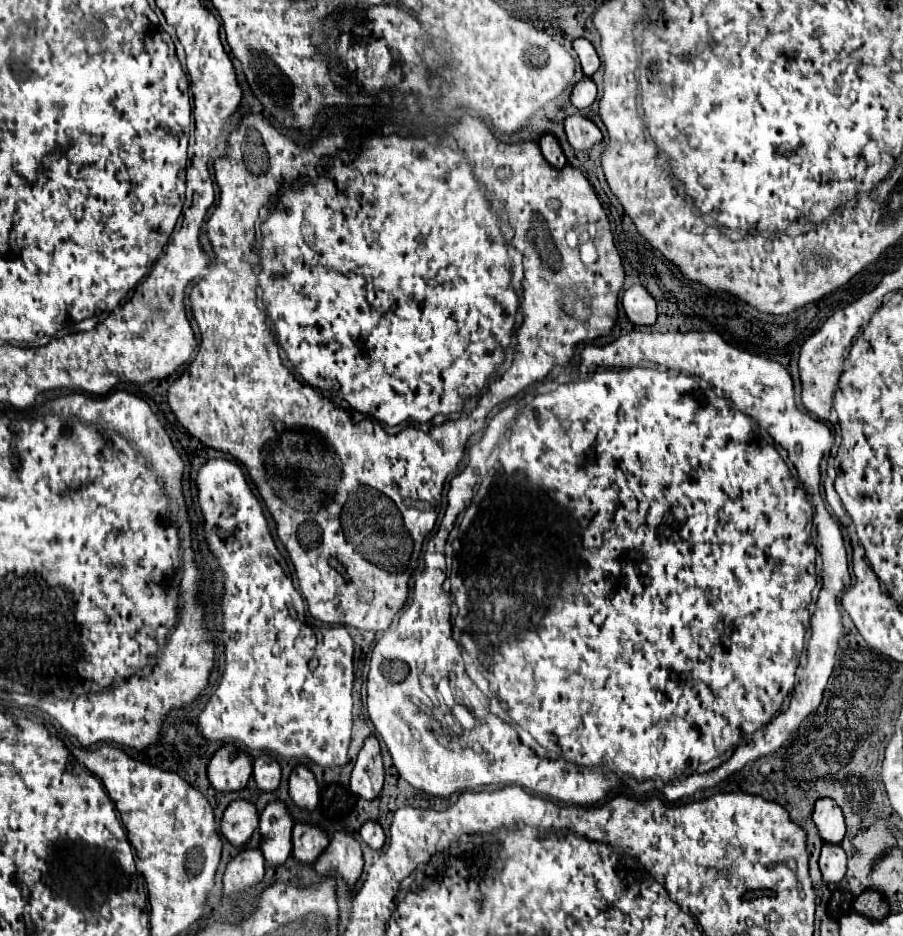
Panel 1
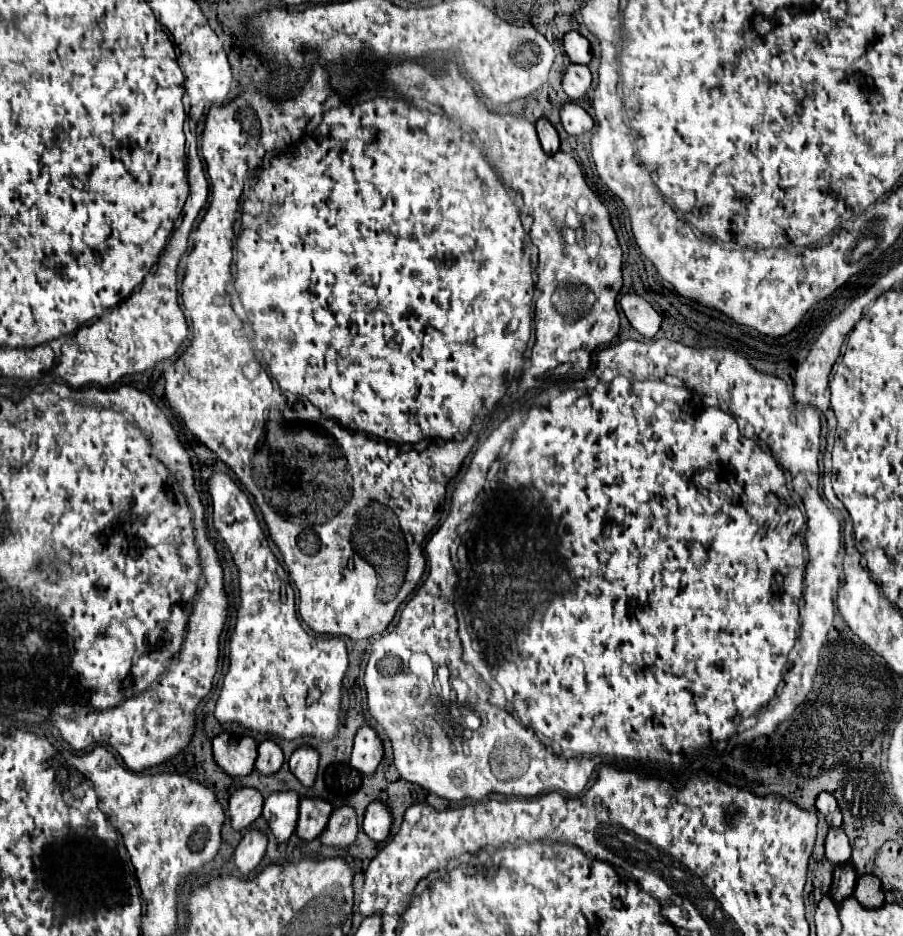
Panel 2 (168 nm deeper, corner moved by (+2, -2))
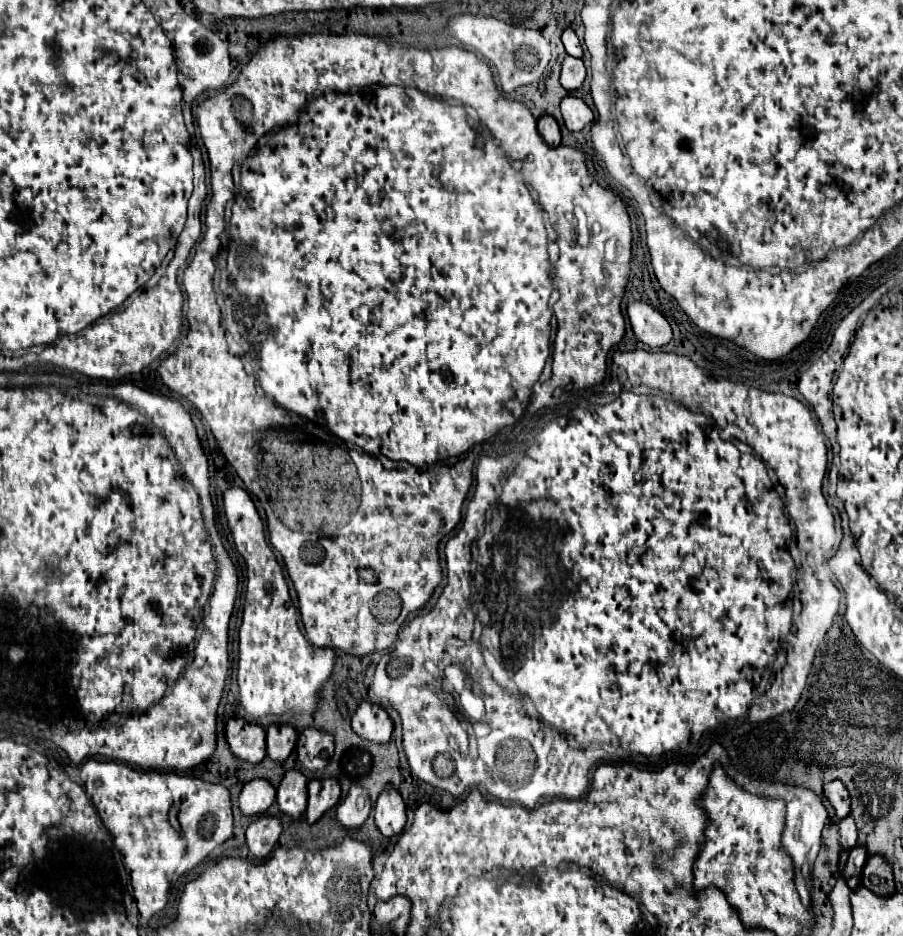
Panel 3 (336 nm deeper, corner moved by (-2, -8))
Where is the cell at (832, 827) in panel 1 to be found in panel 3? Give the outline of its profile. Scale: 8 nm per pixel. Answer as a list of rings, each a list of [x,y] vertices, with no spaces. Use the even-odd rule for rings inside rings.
[[[832,781],[828,785],[824,785],[824,797],[830,801],[830,805],[836,811],[838,819],[844,819],[850,813],[850,799],[848,799],[848,791],[844,785],[840,785],[840,781]]]

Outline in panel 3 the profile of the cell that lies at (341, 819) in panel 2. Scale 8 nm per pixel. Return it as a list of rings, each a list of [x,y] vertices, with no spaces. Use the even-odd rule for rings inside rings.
[[[352,787],[348,797],[338,803],[336,817],[344,829],[358,829],[370,815],[368,793],[360,787]]]

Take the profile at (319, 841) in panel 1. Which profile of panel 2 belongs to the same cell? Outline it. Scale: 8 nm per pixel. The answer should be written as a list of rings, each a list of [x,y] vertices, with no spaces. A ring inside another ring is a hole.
[[[302,797],[296,835],[306,841],[316,839],[324,831],[330,813],[332,813],[332,805],[328,801],[320,801],[316,797]]]

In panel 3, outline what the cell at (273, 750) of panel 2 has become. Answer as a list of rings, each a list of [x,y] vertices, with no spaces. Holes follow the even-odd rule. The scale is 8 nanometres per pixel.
[[[270,725],[266,731],[266,751],[274,763],[284,763],[296,745],[296,731],[292,727]]]

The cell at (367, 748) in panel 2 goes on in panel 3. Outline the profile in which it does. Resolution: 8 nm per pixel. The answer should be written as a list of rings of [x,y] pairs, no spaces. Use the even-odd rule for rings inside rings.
[[[364,701],[352,717],[352,729],[366,741],[386,745],[392,737],[392,719],[382,707]]]

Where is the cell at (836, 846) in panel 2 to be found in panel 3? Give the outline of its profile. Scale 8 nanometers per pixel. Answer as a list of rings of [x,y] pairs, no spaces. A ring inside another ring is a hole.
[[[848,815],[846,819],[842,819],[840,821],[840,847],[842,849],[852,849],[852,847],[856,847],[856,825],[854,825],[854,819]]]

